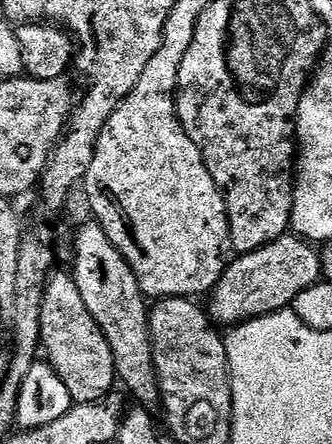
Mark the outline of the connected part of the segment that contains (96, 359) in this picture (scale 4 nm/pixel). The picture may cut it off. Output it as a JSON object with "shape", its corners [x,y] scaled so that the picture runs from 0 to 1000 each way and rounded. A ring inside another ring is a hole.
{"shape":[[[163,613],[142,626],[120,700],[120,770],[145,820],[187,854],[220,910],[304,905],[349,867],[340,800],[304,755],[289,723],[271,712],[229,633],[202,613]]]}

